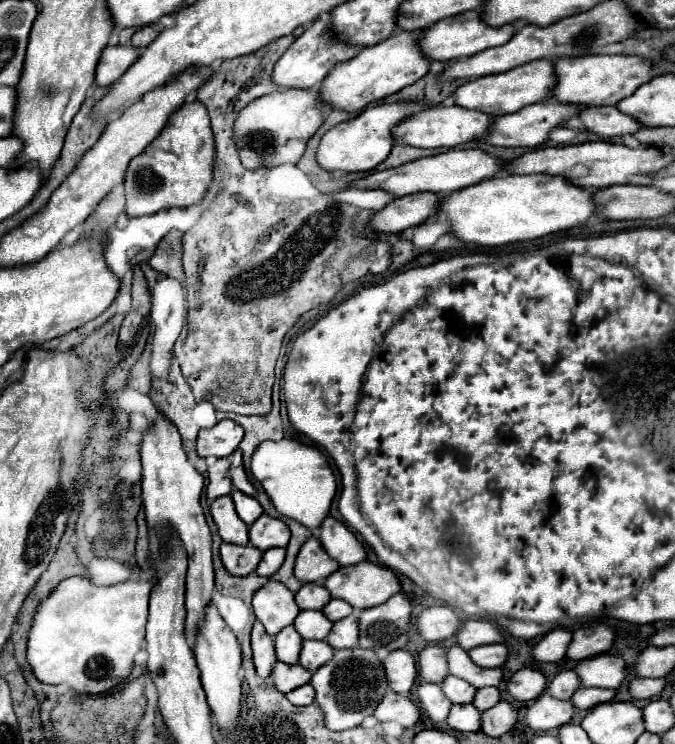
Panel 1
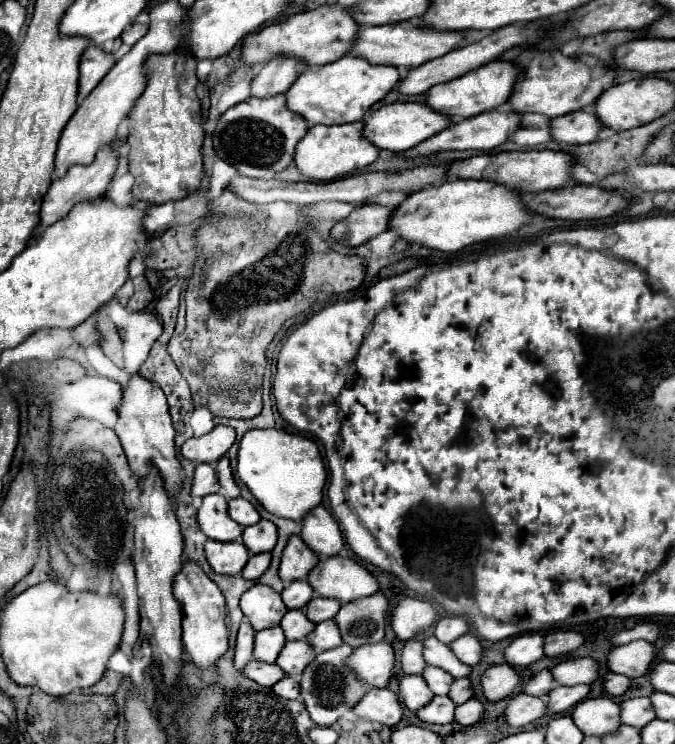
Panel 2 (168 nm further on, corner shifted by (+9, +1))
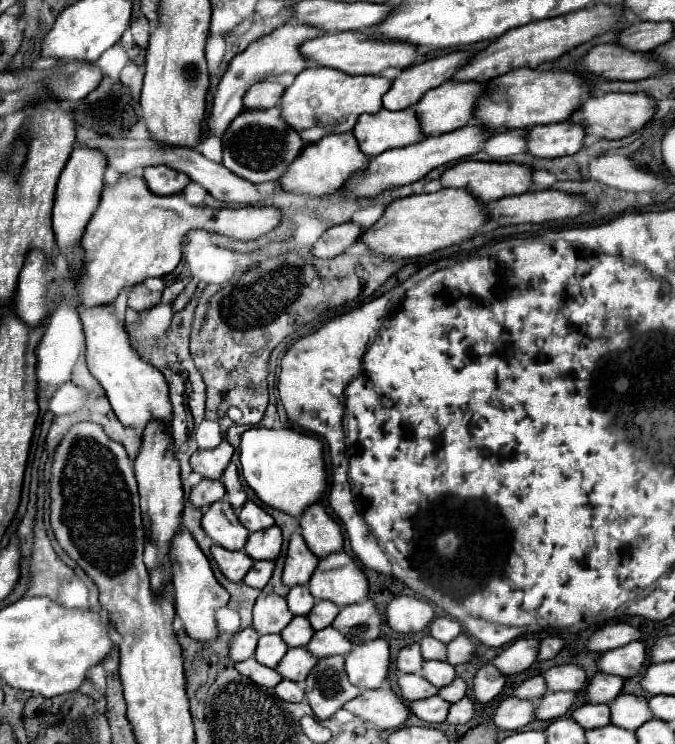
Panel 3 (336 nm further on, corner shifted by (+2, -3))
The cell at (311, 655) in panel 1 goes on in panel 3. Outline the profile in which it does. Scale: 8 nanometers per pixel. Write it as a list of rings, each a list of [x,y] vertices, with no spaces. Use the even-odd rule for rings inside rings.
[[[288,648],[286,656],[280,660],[278,664],[278,672],[286,678],[286,680],[294,680],[294,682],[304,682],[310,674],[310,670],[316,666],[318,658],[312,656],[308,652],[308,648]]]

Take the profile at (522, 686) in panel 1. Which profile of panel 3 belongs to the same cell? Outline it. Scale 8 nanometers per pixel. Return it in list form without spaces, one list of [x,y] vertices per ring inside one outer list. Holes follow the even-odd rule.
[[[486,664],[474,678],[474,696],[478,702],[492,702],[504,690],[504,686],[504,674],[494,664]]]

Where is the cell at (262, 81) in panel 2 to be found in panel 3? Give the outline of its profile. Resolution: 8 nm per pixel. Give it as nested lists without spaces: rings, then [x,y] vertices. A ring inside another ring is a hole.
[[[264,80],[254,84],[246,96],[244,96],[244,108],[252,110],[252,108],[272,108],[276,104],[280,104],[280,98],[284,94],[284,86],[272,80]]]

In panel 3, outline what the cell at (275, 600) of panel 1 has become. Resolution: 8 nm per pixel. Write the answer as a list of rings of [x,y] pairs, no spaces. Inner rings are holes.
[[[260,594],[254,604],[254,628],[258,634],[280,634],[294,614],[288,610],[288,604],[282,596]]]

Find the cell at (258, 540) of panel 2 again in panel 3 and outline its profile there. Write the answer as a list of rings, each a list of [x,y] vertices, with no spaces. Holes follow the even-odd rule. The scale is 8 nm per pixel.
[[[270,526],[260,532],[252,532],[248,536],[246,552],[254,560],[276,560],[282,548],[282,532],[278,526]]]

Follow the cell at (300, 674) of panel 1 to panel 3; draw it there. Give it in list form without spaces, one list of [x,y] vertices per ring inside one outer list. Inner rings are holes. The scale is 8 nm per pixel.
[[[254,658],[244,660],[244,662],[238,662],[236,668],[238,668],[238,672],[242,672],[244,676],[248,676],[250,680],[254,680],[256,684],[260,684],[260,686],[264,686],[264,688],[274,688],[274,686],[278,686],[278,682],[282,680],[282,676],[280,676],[274,668],[262,666],[262,664],[258,664]]]

